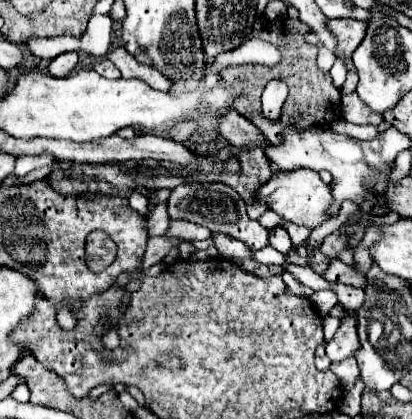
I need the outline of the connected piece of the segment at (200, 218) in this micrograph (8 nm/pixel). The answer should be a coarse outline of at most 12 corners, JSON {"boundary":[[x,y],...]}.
{"boundary":[[191,182],[169,196],[173,220],[225,232],[251,248],[269,230],[225,184]]}

